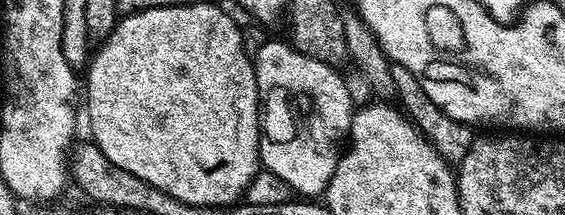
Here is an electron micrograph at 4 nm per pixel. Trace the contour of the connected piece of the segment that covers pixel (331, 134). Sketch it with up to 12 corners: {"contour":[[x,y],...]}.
{"contour":[[291,43],[254,52],[260,164],[327,193],[352,127],[343,75]]}

